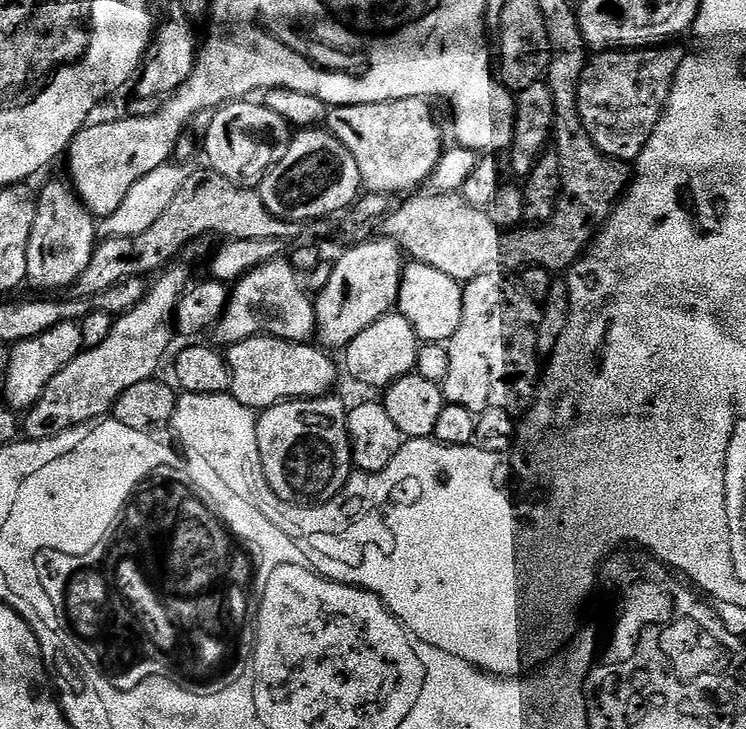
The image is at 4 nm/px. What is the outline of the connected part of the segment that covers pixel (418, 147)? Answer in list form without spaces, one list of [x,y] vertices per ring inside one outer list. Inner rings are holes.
[[[422,96],[402,98],[377,104],[342,104],[329,107],[326,121],[327,131],[338,137],[342,146],[354,154],[354,162],[358,162],[358,174],[363,191],[368,194],[389,194],[388,192],[411,193],[421,184],[427,185],[432,177],[434,166],[438,166],[440,157],[446,151],[446,143],[440,137],[440,128],[432,117],[432,108]]]

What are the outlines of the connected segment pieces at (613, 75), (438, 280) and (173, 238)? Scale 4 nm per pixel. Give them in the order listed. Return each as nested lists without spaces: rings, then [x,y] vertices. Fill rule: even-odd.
[[[651,46],[651,47],[625,47],[623,50],[597,51],[592,60],[589,59],[584,66],[584,73],[580,79],[578,86],[578,110],[580,111],[580,120],[584,124],[584,129],[588,131],[588,137],[594,142],[600,140],[612,140],[617,136],[620,140],[637,140],[643,142],[650,138],[650,134],[654,134],[656,124],[660,121],[660,117],[664,114],[664,107],[668,105],[668,96],[672,92],[672,83],[676,80],[676,72],[680,68],[682,52],[672,46]]]
[[[405,263],[404,272],[400,276],[398,311],[406,318],[406,322],[410,322],[410,326],[414,326],[417,340],[430,344],[443,344],[451,340],[462,322],[463,301],[461,281],[442,274],[442,270],[434,270],[434,266]]]
[[[211,170],[203,171],[193,171],[189,175],[182,190],[178,190],[174,202],[166,206],[166,210],[158,217],[158,222],[150,226],[150,230],[142,230],[142,234],[137,236],[110,236],[101,239],[90,258],[90,266],[86,266],[86,270],[82,270],[82,274],[76,279],[75,295],[91,298],[110,290],[110,286],[118,286],[118,282],[126,282],[126,278],[151,277],[151,272],[156,274],[168,268],[191,240],[208,236],[211,232],[224,240],[274,238],[296,242],[301,239],[301,225],[270,214],[257,189],[243,188],[230,182],[230,178],[222,178],[222,174]]]

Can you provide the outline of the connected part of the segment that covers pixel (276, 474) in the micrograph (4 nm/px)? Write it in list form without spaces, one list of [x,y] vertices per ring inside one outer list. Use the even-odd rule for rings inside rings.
[[[336,394],[307,400],[285,400],[273,408],[263,409],[256,422],[258,450],[262,458],[265,480],[280,500],[288,504],[315,506],[333,500],[353,475],[352,447],[348,437],[349,405],[343,404]]]

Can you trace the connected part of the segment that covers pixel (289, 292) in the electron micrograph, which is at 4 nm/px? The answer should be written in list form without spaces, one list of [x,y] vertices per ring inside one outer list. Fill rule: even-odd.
[[[277,258],[250,270],[231,285],[228,305],[214,335],[220,346],[231,346],[259,335],[302,344],[316,336],[316,306],[289,261]]]

